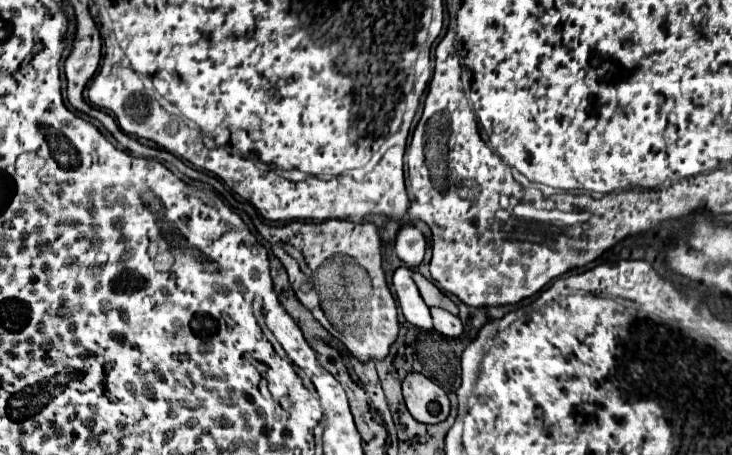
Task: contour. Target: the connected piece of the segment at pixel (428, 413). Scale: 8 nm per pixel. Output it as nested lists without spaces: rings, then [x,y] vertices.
[[[408,374],[404,384],[404,400],[412,418],[422,424],[444,422],[450,414],[450,402],[446,392],[422,374]]]

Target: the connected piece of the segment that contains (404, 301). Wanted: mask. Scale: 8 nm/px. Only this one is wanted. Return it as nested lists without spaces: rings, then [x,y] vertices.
[[[402,266],[394,272],[392,278],[392,286],[396,290],[396,298],[400,302],[400,308],[406,316],[406,320],[412,326],[418,326],[426,332],[434,332],[434,324],[432,324],[432,316],[430,316],[430,308],[424,304],[414,280],[412,280],[412,270]]]

